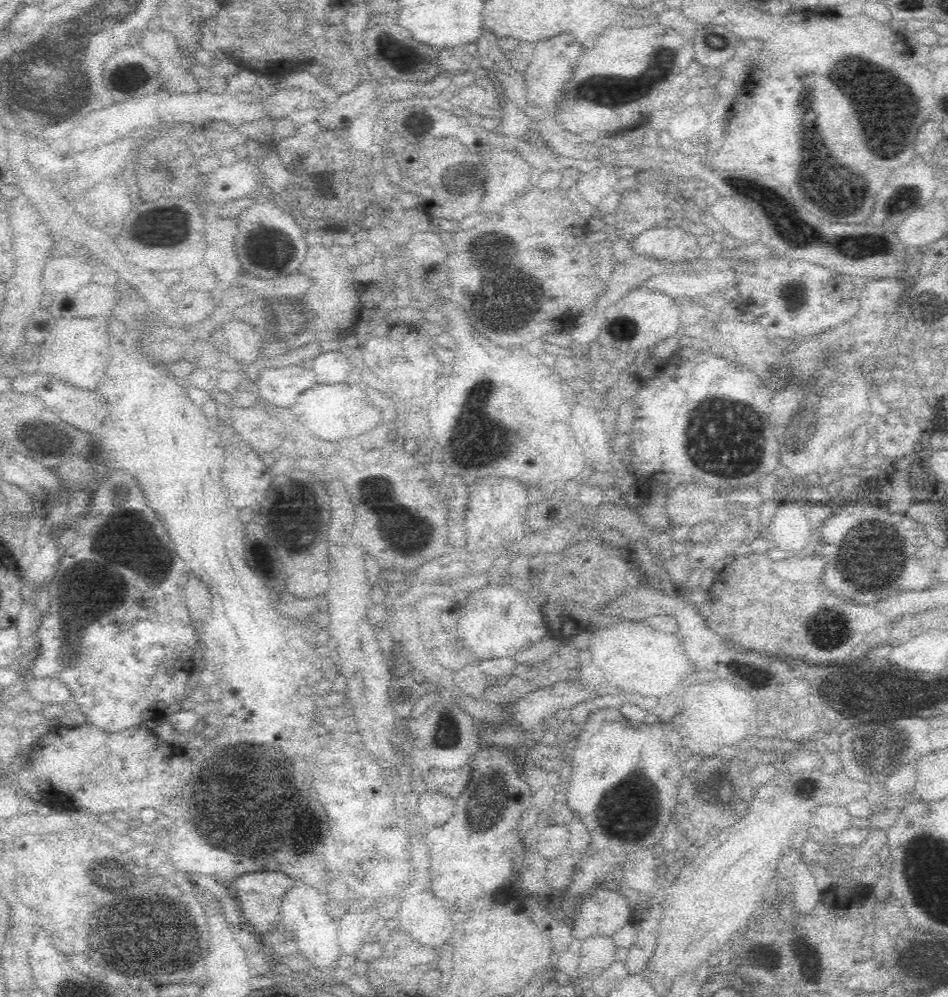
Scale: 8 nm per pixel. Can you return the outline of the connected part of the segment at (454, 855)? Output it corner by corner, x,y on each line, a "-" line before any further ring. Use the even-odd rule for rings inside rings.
496,745
480,746
472,756
470,780
456,798
450,820
432,828
426,836
432,856
432,892
446,902
456,902
458,896
462,900
468,882
470,888
478,884
486,894
500,888
512,874
516,844
520,840
520,818
531,806
530,788
521,774
520,764
512,762
509,750
496,748

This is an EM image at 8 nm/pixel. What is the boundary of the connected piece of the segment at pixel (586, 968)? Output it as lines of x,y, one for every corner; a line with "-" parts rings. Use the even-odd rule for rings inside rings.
590,936
582,940
578,974
586,980
590,976
598,976
610,962
614,962
614,952
614,940
608,936

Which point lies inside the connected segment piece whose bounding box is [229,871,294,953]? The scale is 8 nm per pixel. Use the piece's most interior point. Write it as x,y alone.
256,898

